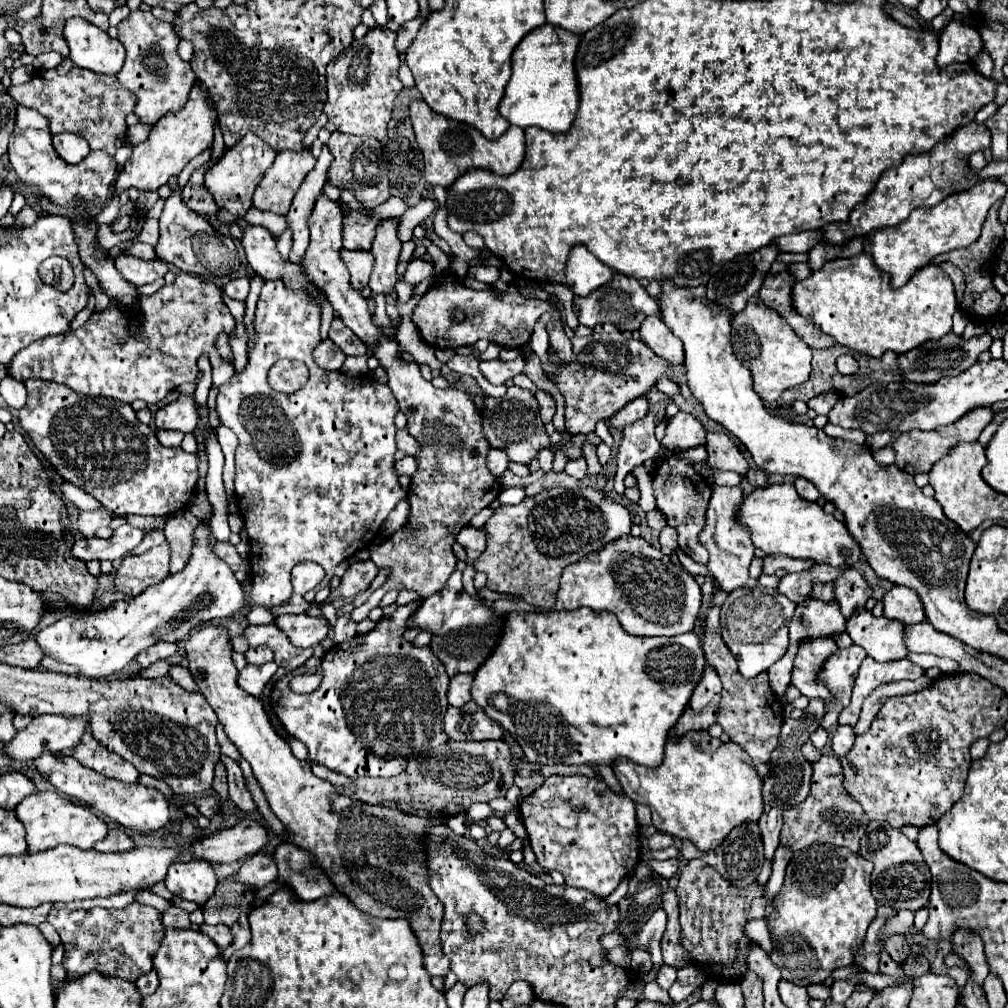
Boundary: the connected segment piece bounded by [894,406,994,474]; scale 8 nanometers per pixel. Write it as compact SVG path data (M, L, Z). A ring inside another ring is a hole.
M984 406L984 408L974 408L972 412L968 412L968 416L956 420L956 424L950 424L946 430L944 428L934 428L934 430L912 430L912 432L904 432L896 438L894 442L894 450L896 450L896 466L908 474L918 474L918 472L930 472L930 468L944 456L950 454L950 450L954 446L958 446L960 442L976 442L980 432L984 430L984 426L992 420L992 408Z

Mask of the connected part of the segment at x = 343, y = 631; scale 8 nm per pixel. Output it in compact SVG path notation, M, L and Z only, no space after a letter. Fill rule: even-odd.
M338 614L334 624L334 642L340 644L344 640L350 640L352 636L356 636L356 622L350 614Z

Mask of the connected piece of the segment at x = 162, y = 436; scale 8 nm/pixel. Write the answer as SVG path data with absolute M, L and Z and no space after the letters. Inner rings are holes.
M158 430L156 436L158 436L160 444L164 444L164 446L172 446L172 448L180 446L180 442L182 442L182 438L184 438L184 434L178 432L178 430Z

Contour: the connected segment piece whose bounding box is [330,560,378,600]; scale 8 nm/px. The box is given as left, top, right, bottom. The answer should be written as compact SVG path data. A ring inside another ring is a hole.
M372 560L354 562L354 564L346 570L340 588L332 590L330 600L336 600L336 598L354 598L358 592L368 590L370 584L372 584L372 580L374 580L376 576L378 576L378 568L376 568L376 564L372 564Z

